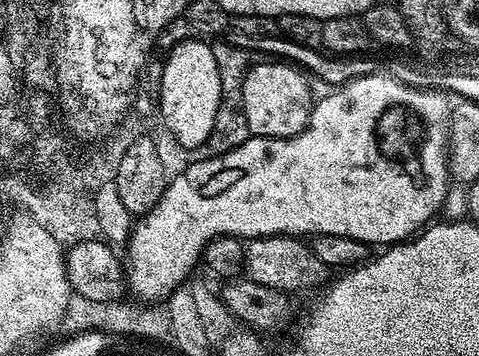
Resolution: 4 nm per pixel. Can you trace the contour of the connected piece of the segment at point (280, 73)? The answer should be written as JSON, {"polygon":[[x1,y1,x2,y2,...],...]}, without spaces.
{"polygon":[[288,61,257,62,246,73,242,110,253,136,266,139,290,139,304,130,312,115,314,100,308,84,309,76]]}

